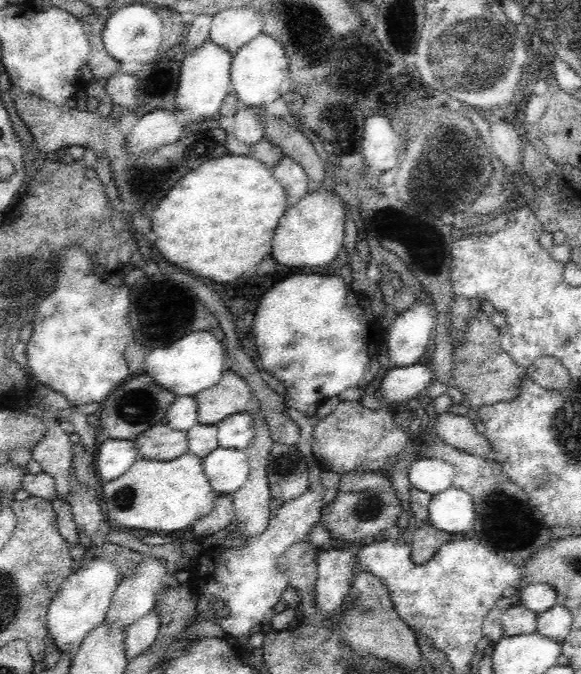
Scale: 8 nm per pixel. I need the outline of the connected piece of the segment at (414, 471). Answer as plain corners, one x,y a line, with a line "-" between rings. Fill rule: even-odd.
419,458
409,466
409,481
414,488
436,494
452,484
454,469
445,460
437,458

